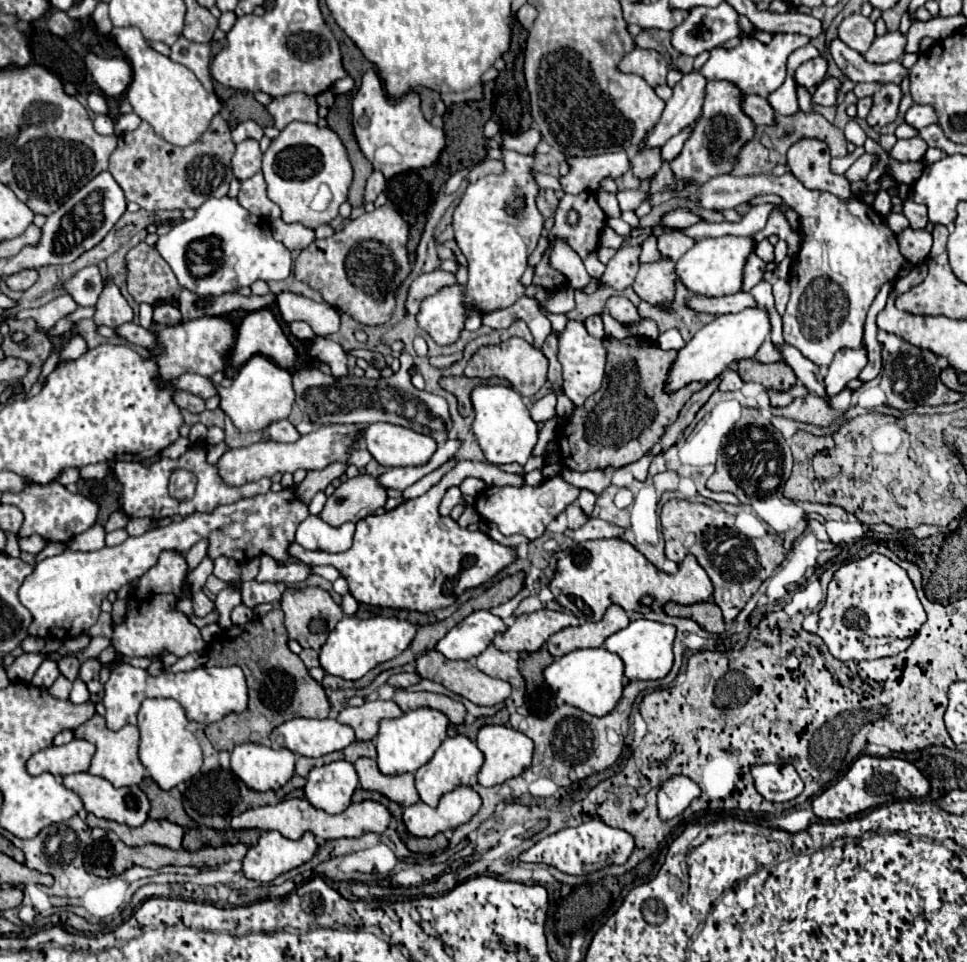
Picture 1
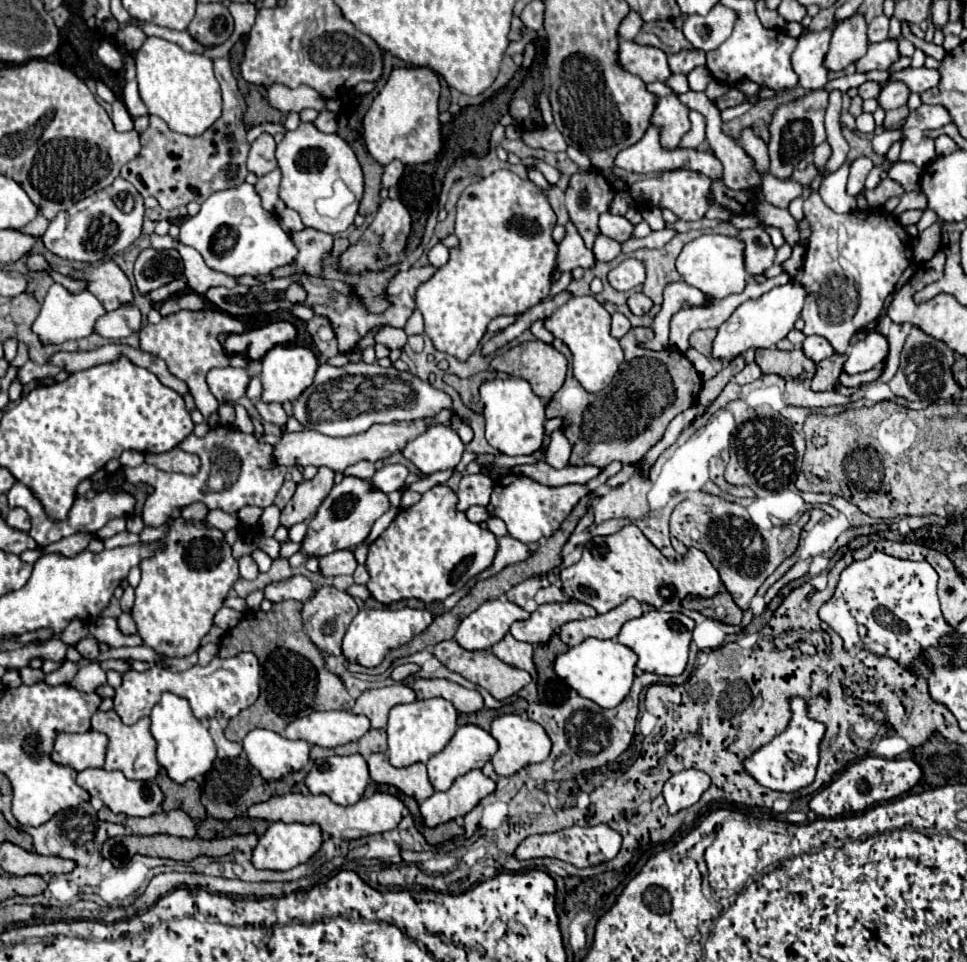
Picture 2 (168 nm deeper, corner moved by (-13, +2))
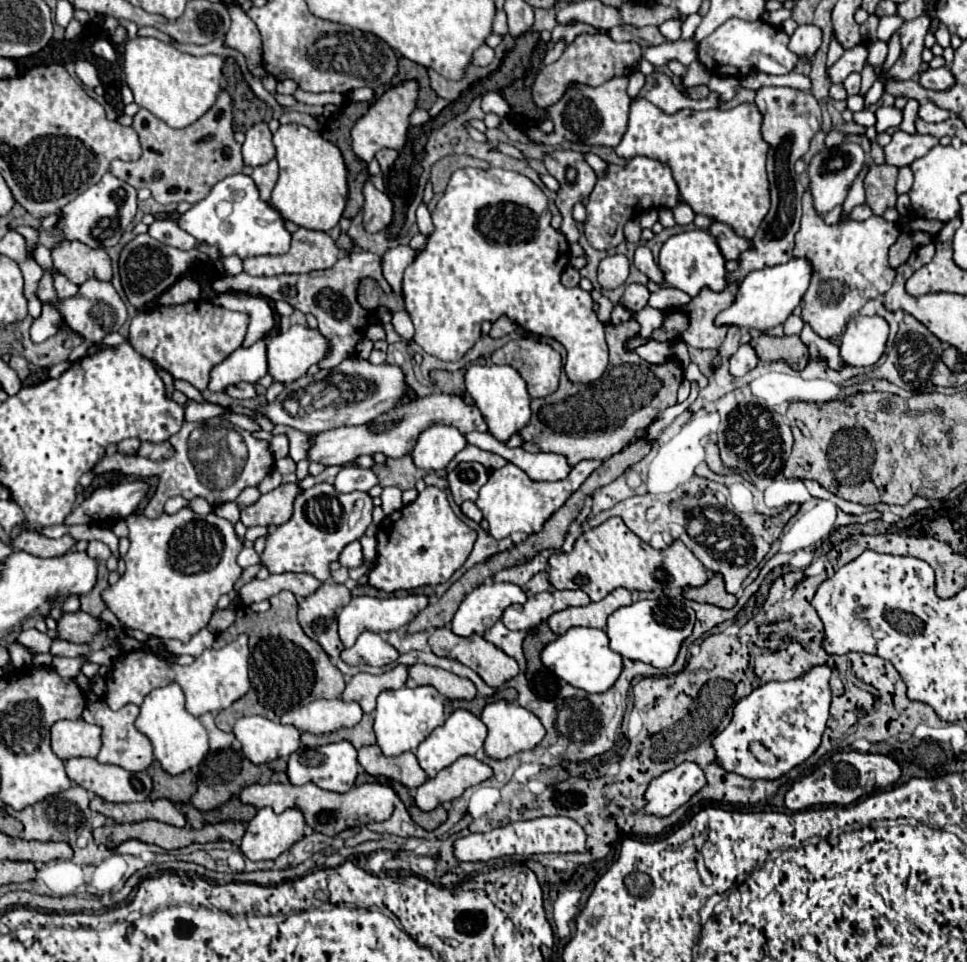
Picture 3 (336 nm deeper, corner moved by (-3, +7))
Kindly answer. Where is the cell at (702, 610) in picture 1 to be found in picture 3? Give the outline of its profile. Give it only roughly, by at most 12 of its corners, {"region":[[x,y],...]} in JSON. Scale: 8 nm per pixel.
{"region":[[712,574],[684,596],[718,608],[734,608],[736,596],[724,588],[722,574]]}

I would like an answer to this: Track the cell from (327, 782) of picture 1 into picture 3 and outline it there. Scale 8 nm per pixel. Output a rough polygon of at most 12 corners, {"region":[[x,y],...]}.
{"region":[[346,740],[288,756],[296,786],[346,792],[360,764]]}

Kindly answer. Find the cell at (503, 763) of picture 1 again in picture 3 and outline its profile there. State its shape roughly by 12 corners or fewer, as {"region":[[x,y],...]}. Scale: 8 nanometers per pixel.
{"region":[[506,700],[484,706],[484,752],[496,760],[532,750],[538,716]]}

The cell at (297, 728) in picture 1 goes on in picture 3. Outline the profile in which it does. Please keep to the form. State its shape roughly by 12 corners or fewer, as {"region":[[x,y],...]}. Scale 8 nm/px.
{"region":[[312,700],[286,712],[282,724],[312,734],[354,726],[358,702]]}

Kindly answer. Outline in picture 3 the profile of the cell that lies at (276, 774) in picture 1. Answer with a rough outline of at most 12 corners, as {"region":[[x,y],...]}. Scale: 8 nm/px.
{"region":[[264,716],[234,724],[254,764],[288,758],[300,746],[298,728]]}

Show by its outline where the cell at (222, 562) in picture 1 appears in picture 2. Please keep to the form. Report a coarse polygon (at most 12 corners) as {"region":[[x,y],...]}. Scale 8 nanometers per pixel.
{"region":[[242,557],[240,577],[256,579],[258,565],[252,557]]}

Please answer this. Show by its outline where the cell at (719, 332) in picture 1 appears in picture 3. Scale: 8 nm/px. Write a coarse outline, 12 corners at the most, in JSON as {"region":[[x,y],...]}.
{"region":[[808,258],[754,270],[716,324],[784,324],[812,278]]}

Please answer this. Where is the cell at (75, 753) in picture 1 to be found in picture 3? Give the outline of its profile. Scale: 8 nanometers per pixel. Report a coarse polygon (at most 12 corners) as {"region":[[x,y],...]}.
{"region":[[78,720],[52,726],[60,760],[100,752],[100,728]]}

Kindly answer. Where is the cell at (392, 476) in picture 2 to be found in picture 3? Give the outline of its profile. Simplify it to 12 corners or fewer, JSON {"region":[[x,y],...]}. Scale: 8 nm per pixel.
{"region":[[342,466],[332,484],[338,492],[368,492],[378,484],[372,470]]}

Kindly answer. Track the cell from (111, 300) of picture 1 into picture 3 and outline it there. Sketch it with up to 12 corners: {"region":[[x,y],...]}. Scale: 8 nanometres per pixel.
{"region":[[78,240],[50,252],[54,266],[78,286],[112,278],[110,256]]}

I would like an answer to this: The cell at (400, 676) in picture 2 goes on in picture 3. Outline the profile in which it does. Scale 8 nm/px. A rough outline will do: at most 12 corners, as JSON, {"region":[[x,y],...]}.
{"region":[[362,632],[342,652],[350,666],[390,666],[400,654],[384,636]]}

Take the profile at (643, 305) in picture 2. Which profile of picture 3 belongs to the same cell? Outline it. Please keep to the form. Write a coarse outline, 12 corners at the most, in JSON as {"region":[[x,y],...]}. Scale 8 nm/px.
{"region":[[642,284],[624,290],[622,304],[634,312],[648,304],[650,290]]}

